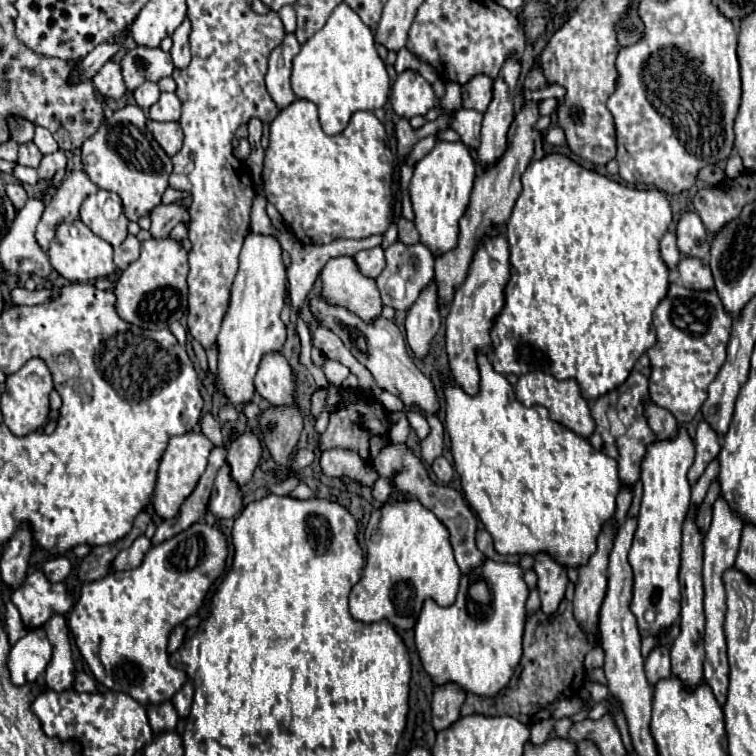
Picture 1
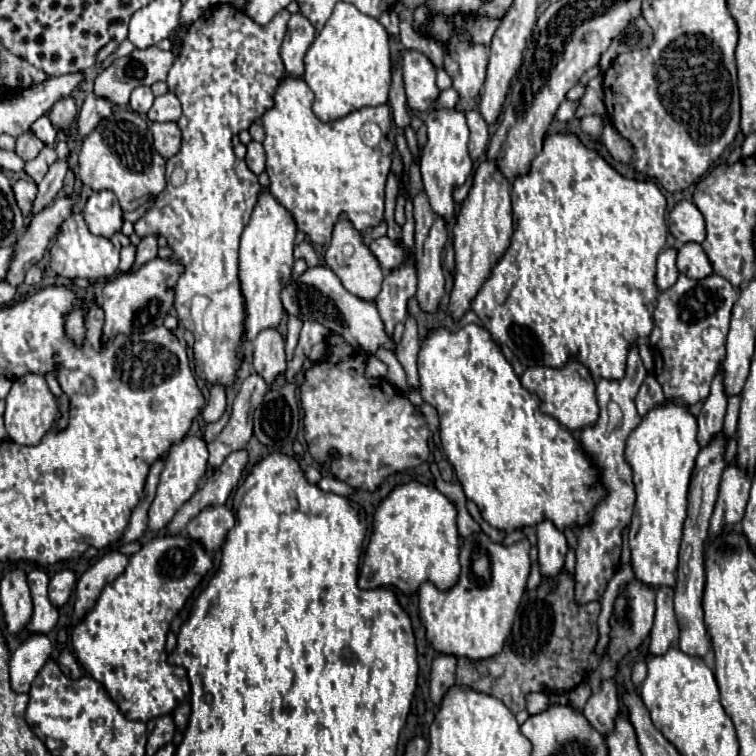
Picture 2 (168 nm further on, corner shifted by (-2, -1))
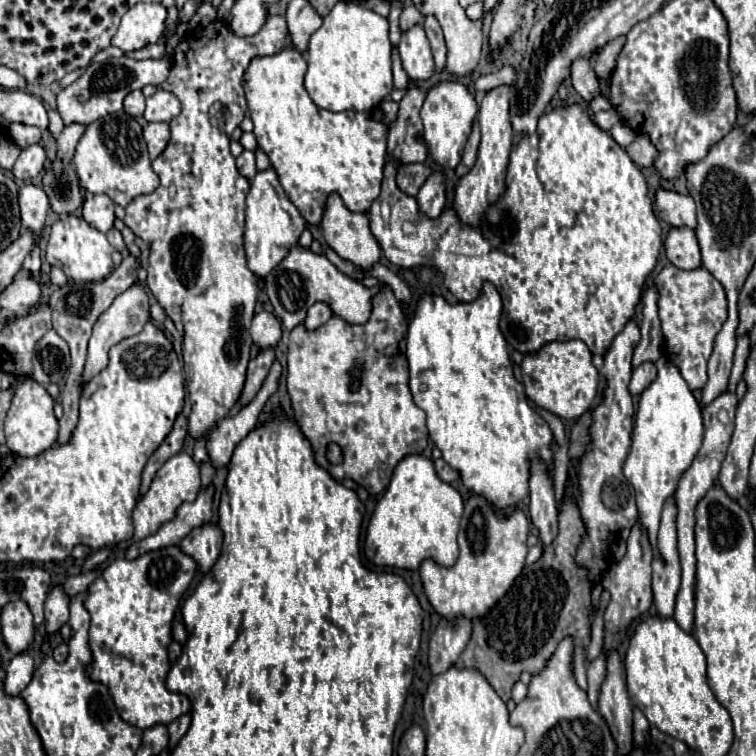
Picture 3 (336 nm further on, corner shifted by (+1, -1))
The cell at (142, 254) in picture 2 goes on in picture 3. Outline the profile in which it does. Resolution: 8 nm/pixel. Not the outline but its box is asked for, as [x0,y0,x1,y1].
[49,254,139,442]

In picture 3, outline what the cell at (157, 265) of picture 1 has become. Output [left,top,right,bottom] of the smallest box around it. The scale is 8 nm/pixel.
[83,282,151,382]

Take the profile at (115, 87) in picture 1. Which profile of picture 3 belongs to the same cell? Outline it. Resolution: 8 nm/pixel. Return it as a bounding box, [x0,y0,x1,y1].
[57,124,87,162]

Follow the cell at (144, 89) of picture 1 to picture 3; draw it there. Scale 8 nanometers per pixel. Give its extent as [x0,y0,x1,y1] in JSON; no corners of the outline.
[125,90,145,118]

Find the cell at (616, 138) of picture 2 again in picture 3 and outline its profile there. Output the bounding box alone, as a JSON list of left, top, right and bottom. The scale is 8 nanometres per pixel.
[625,134,657,166]

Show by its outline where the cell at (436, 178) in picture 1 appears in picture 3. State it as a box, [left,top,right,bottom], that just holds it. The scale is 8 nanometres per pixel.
[421,82,477,170]

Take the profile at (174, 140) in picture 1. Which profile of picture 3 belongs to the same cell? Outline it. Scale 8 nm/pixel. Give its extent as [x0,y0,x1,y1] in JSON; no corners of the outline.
[143,122,171,160]

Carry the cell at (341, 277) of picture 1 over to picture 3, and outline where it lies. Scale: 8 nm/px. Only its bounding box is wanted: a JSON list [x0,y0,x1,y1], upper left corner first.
[321,194,381,272]

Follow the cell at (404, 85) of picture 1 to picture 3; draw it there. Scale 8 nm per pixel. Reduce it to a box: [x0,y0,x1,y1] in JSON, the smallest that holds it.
[399,24,433,82]

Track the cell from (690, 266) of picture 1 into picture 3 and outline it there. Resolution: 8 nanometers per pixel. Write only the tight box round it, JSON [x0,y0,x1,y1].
[665,228,703,270]

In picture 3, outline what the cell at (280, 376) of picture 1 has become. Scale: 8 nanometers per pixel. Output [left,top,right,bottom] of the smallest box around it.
[251,312,281,350]

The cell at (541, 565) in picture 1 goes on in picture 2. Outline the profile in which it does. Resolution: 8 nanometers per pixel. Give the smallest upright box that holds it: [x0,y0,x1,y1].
[536,520,568,578]

